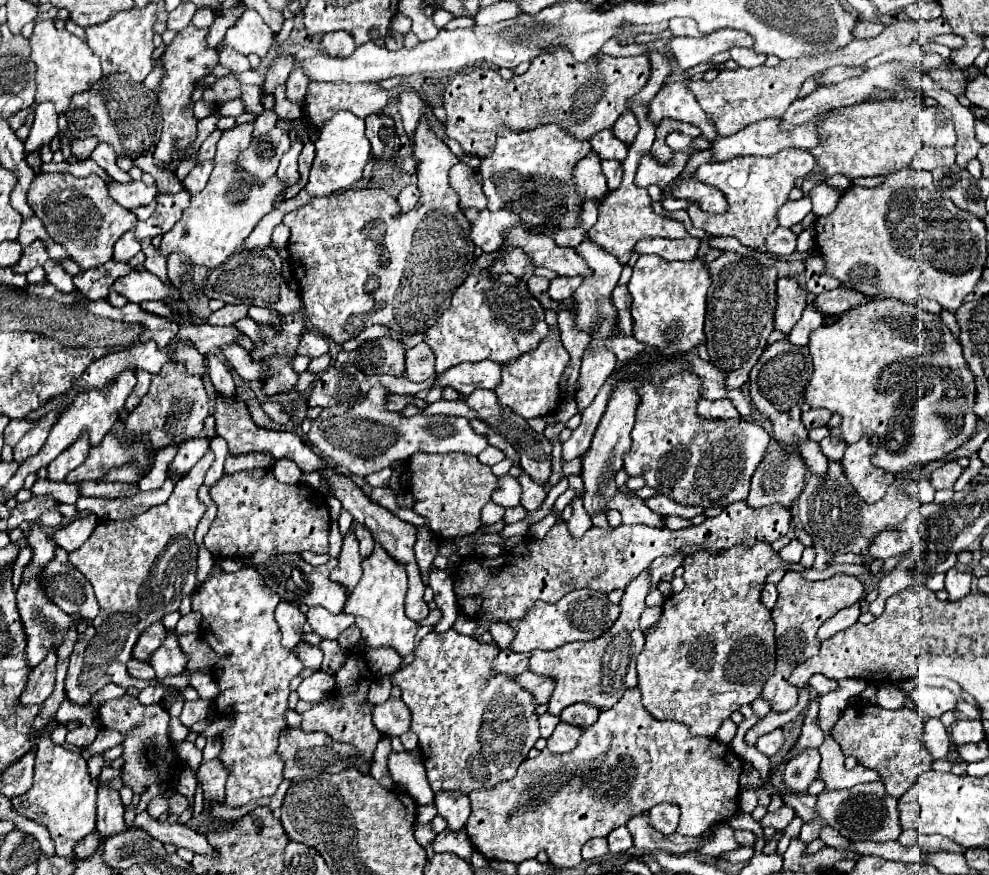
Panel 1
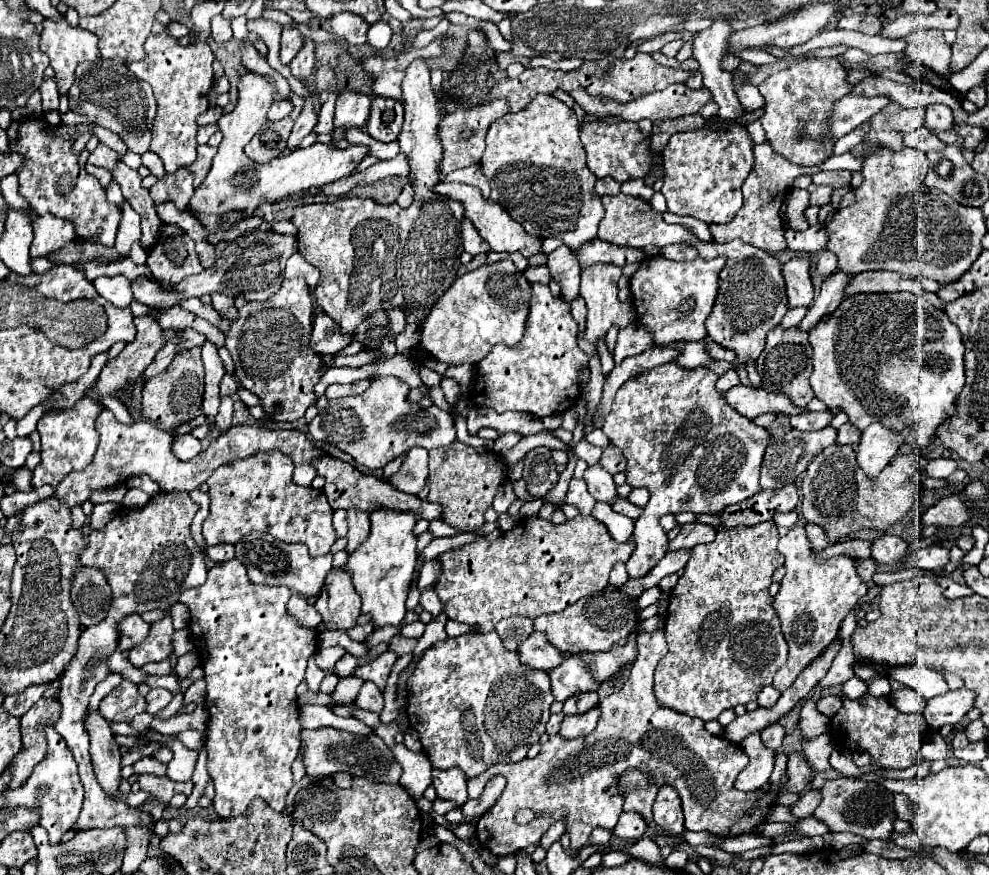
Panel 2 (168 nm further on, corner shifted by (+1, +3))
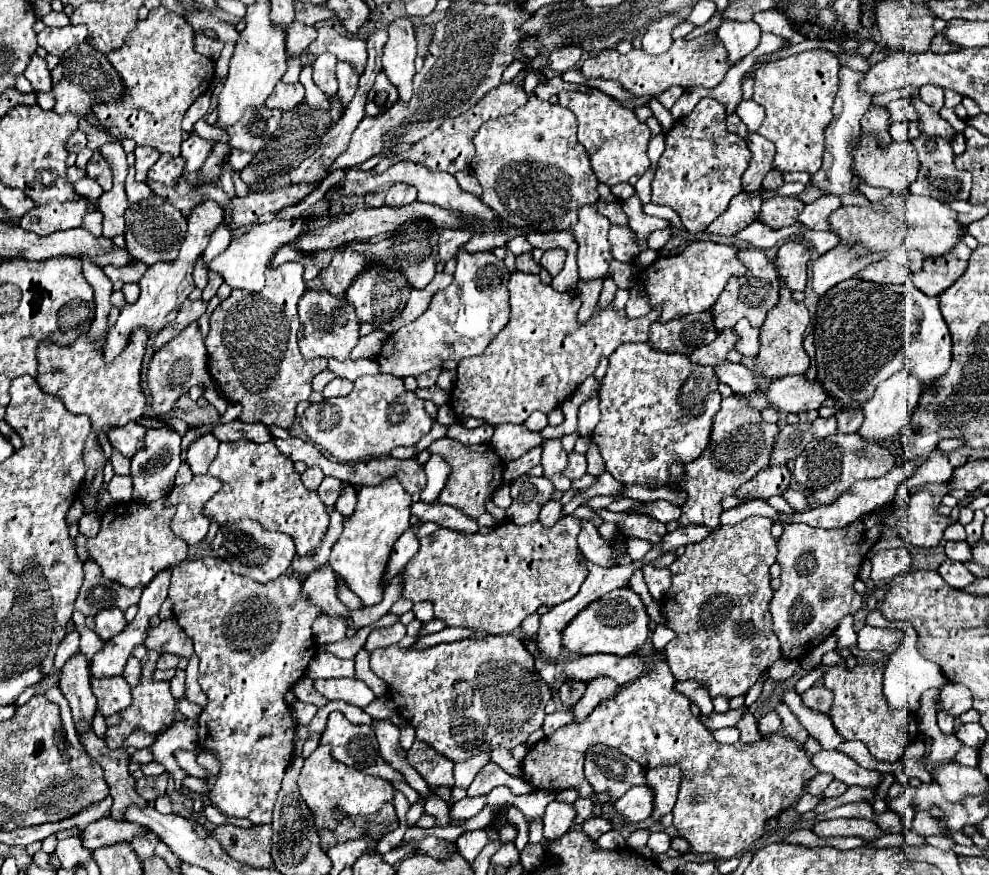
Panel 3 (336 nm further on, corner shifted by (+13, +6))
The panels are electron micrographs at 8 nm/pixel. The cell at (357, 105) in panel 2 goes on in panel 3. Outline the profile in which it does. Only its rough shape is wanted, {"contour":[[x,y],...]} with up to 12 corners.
{"contour":[[337,62],[339,90],[335,98],[351,102],[359,74],[345,62]]}

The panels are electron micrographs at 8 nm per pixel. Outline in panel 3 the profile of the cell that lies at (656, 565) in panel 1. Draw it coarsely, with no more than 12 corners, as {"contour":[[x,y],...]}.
{"contour":[[735,394],[685,466],[679,525],[719,526],[719,500],[769,464],[777,424]]}

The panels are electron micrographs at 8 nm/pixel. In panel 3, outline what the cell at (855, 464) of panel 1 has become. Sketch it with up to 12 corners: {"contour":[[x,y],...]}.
{"contour":[[909,370],[877,386],[857,434],[899,436],[917,408],[921,384]]}

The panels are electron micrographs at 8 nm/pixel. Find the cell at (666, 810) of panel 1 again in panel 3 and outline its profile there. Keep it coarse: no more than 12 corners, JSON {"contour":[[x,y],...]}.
{"contour":[[677,766],[647,770],[655,806],[653,820],[673,810],[681,770]]}

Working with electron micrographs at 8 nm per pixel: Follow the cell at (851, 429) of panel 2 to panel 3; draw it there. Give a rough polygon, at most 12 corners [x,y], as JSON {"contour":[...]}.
{"contour":[[837,412],[837,432],[857,432],[863,412]]}

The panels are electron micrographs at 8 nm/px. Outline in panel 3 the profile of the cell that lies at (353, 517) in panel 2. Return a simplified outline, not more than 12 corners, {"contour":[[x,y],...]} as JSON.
{"contour":[[345,486],[335,510],[349,518],[355,510],[357,492]]}

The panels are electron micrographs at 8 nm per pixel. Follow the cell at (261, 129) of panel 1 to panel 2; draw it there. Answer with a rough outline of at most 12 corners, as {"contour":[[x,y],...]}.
{"contour":[[279,99],[271,105],[267,119],[279,121],[293,111],[293,103]]}

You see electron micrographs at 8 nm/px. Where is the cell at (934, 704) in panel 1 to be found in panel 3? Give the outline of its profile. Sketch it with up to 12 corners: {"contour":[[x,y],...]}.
{"contour":[[947,682],[939,704],[943,712],[961,716],[971,708],[971,690]]}

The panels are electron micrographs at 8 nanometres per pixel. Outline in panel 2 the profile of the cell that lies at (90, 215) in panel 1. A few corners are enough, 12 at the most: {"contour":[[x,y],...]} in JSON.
{"contour":[[19,125],[19,193],[37,215],[71,217],[79,239],[113,245],[121,217],[77,165],[77,137]]}

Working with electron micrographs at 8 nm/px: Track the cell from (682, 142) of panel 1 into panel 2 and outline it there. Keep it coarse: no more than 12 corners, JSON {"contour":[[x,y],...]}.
{"contour":[[745,125],[675,133],[667,209],[729,223],[753,169]]}

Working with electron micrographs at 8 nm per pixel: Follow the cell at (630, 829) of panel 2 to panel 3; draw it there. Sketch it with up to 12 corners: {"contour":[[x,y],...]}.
{"contour":[[635,786],[615,802],[625,824],[639,824],[653,810],[649,786]]}

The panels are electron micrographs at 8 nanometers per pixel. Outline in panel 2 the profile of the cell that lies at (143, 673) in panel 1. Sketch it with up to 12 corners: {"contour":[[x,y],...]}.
{"contour":[[169,659],[147,663],[141,671],[149,675],[169,675]]}

